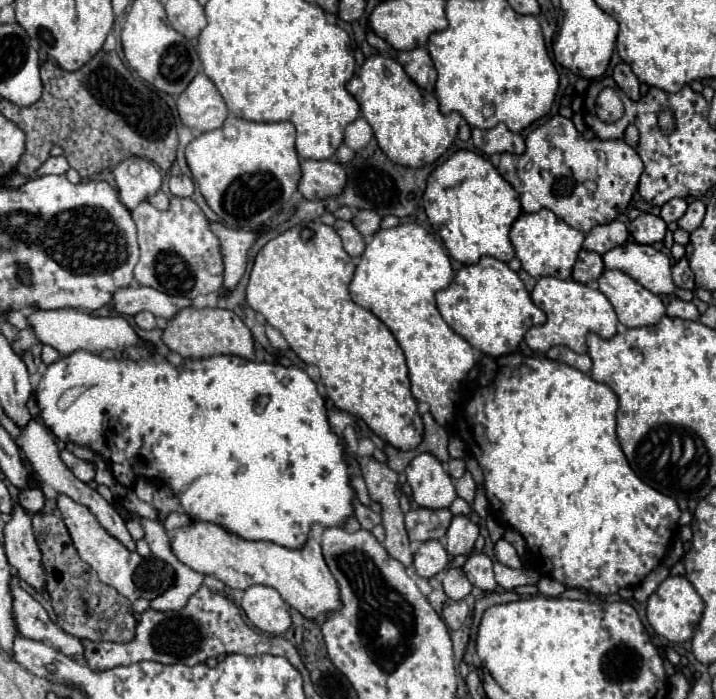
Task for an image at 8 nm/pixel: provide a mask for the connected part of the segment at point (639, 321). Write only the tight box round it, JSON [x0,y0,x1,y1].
[599,270,665,328]

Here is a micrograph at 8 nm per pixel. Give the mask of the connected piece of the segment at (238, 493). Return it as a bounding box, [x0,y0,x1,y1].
[37,352,355,548]

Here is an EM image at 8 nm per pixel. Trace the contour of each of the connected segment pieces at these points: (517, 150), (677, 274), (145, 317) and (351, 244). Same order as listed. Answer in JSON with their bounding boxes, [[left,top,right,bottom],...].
[[473,124,525,156],[673,258,695,290],[135,312,157,330],[335,220,365,256]]

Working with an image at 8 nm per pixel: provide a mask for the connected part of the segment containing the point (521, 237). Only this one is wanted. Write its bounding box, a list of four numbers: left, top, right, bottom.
[509,210,583,280]

